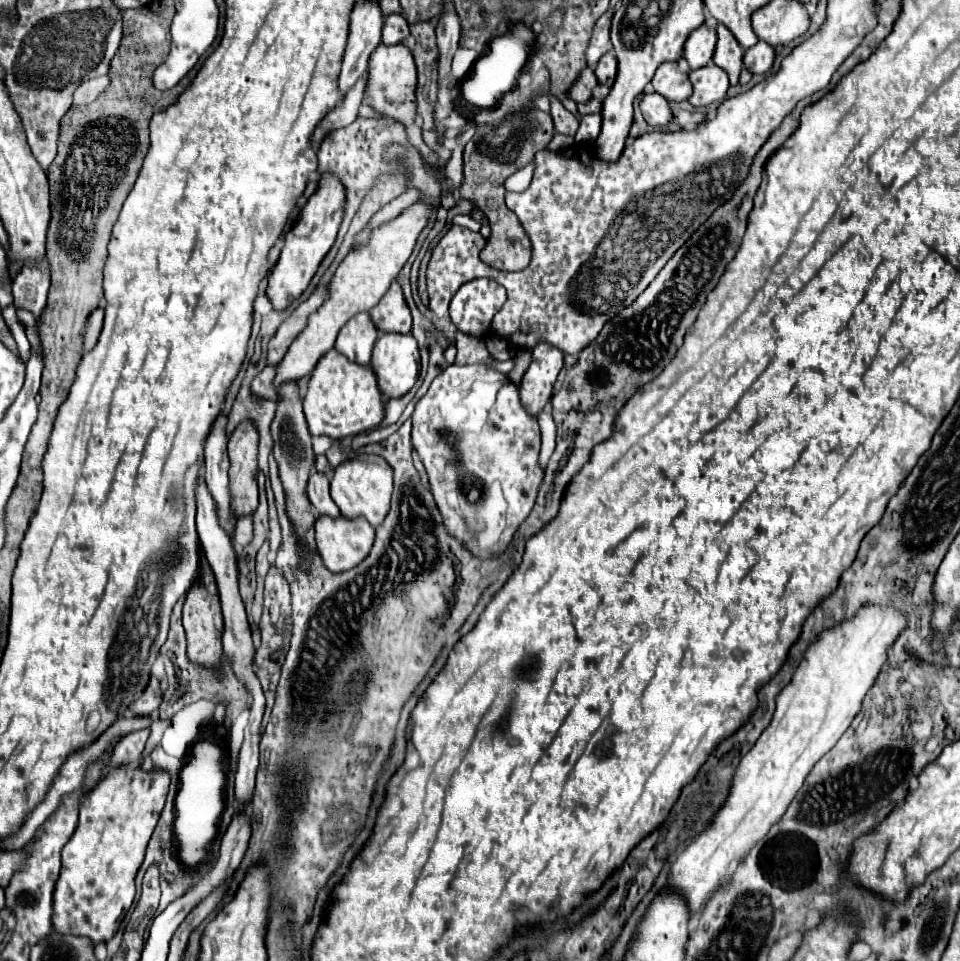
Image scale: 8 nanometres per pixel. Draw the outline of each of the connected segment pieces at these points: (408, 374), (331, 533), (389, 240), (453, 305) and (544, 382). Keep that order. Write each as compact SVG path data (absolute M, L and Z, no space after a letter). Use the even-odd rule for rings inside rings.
M380 334L370 362L378 388L388 400L402 398L418 380L420 352L410 334Z
M320 516L314 524L316 548L322 562L332 572L344 572L358 566L372 548L374 528L368 526L366 518L348 520Z
M424 202L412 204L398 218L376 228L366 246L352 250L342 260L342 264L338 266L334 278L332 278L332 284L330 284L330 298L310 316L308 326L302 330L302 334L288 348L284 360L278 366L278 374L274 378L274 388L278 388L282 382L288 382L288 380L296 382L298 378L310 374L314 370L316 362L328 350L334 348L334 342L336 342L340 328L352 316L356 316L360 312L368 312L372 306L376 306L376 302L380 302L382 294L388 290L392 280L398 276L398 272L402 270L406 260L410 258L414 244L416 244L416 238L422 232L422 228L426 226L428 216L430 216L428 204L424 204Z
M476 278L460 286L450 302L452 324L470 336L482 338L494 314L506 302L506 290L496 280Z
M546 342L534 346L532 364L520 384L520 400L524 402L528 414L534 414L534 418L538 418L538 414L550 402L554 382L562 370L562 362L564 352L556 350L556 346L548 346Z

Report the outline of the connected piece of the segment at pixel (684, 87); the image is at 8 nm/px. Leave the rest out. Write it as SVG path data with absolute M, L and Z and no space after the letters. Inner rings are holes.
M664 62L654 78L652 78L652 86L658 94L662 94L666 100L688 100L692 94L692 84L688 80L686 72L678 70L676 62Z

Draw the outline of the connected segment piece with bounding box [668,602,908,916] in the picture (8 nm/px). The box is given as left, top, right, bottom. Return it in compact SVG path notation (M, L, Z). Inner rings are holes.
M866 602L866 604L860 606L860 610L858 610L852 618L846 618L844 622L840 622L840 624L828 628L828 630L822 630L822 632L816 636L816 640L810 642L810 646L806 648L806 652L804 652L804 656L802 656L798 668L796 668L794 674L792 674L792 680L790 680L790 682L780 690L780 694L776 696L776 712L774 712L774 716L772 716L772 722L770 722L768 728L762 732L762 736L760 736L758 742L752 746L752 750L740 760L740 764L738 764L738 768L736 768L736 774L734 774L734 780L732 780L730 794L728 794L728 798L726 798L724 806L722 806L722 808L718 810L718 814L714 816L714 822L712 822L702 834L698 834L696 838L692 838L692 842L680 852L680 856L678 856L678 858L674 860L674 864L670 866L668 886L672 886L674 890L680 890L680 892L684 894L684 898L686 898L686 902L688 902L688 906L690 906L692 916L698 914L698 912L700 912L700 906L702 906L718 888L722 888L724 882L728 882L728 880L732 878L732 874L734 874L738 862L744 858L744 854L746 854L746 852L748 852L748 850L750 850L750 848L752 848L752 846L770 830L772 824L776 824L776 822L782 818L782 814L786 812L786 808L788 808L788 804L792 802L792 798L794 798L796 792L802 788L802 784L804 784L804 780L806 780L806 776L808 776L808 770L812 770L812 766L814 766L814 764L816 764L816 762L818 762L818 760L820 760L820 758L838 742L838 738L840 738L840 736L846 732L846 728L852 724L852 720L854 720L856 714L860 712L860 704L862 704L866 692L874 686L874 682L876 682L876 678L878 678L878 674L880 674L880 670L882 670L886 658L888 658L890 646L896 642L896 638L900 636L900 632L906 628L906 620L908 620L906 614L904 614L902 610L896 610L896 606L892 606L892 604L882 606L882 604Z

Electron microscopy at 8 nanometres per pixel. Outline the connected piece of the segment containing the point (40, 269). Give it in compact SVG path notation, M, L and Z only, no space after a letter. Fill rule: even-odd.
M42 260L34 266L24 266L14 278L12 294L16 310L30 310L36 318L46 306L46 296L50 288L50 266L48 260Z

